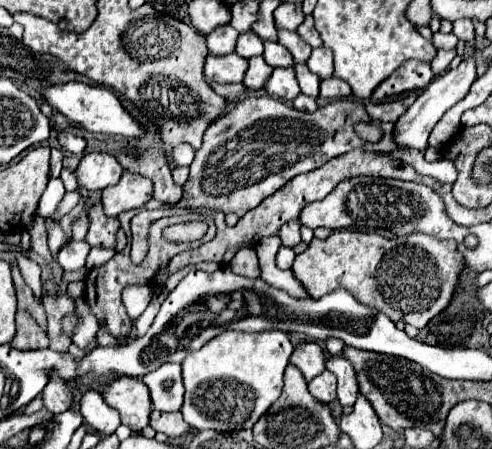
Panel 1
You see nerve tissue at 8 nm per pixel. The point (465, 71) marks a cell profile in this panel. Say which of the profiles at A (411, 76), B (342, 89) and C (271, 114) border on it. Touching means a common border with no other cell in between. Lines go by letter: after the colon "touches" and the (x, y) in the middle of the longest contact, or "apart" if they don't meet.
A: touches (427, 85)
B: apart
C: touches (392, 138)

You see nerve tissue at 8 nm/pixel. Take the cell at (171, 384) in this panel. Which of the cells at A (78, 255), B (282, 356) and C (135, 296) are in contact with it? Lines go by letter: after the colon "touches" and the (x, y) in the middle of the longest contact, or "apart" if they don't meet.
A: apart
B: touches (183, 386)
C: apart

